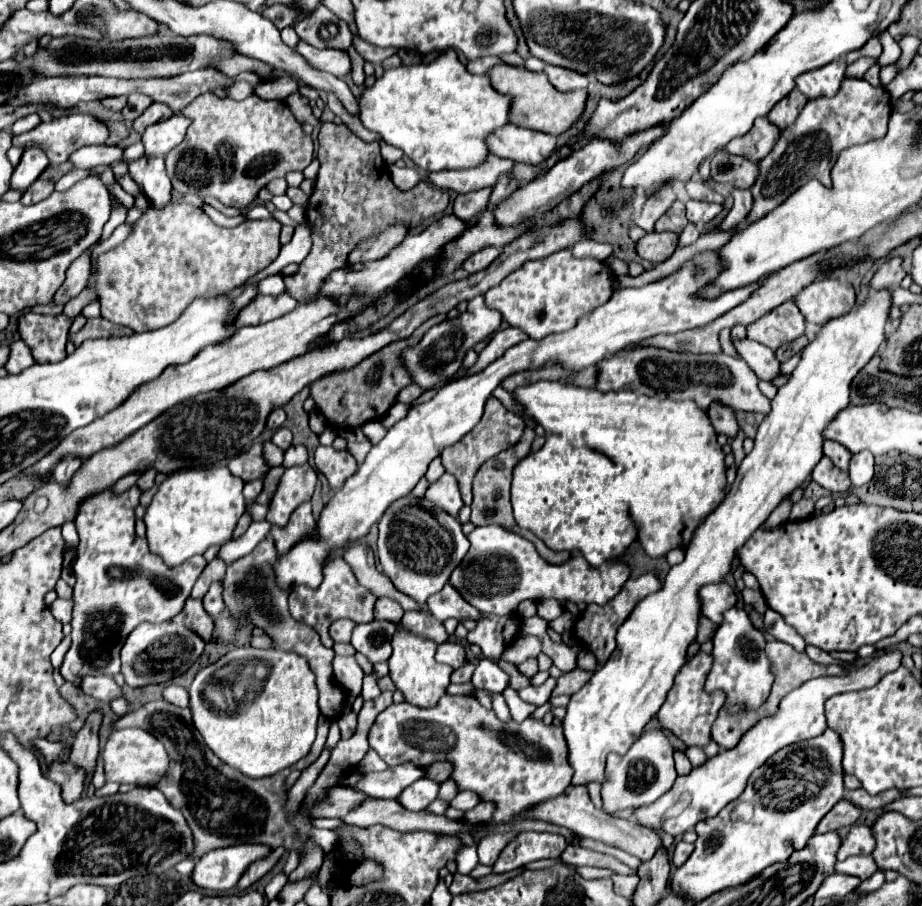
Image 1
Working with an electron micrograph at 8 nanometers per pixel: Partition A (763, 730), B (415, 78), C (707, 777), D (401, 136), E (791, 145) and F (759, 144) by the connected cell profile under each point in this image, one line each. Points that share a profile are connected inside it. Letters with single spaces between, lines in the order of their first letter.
A C
B D
E
F

